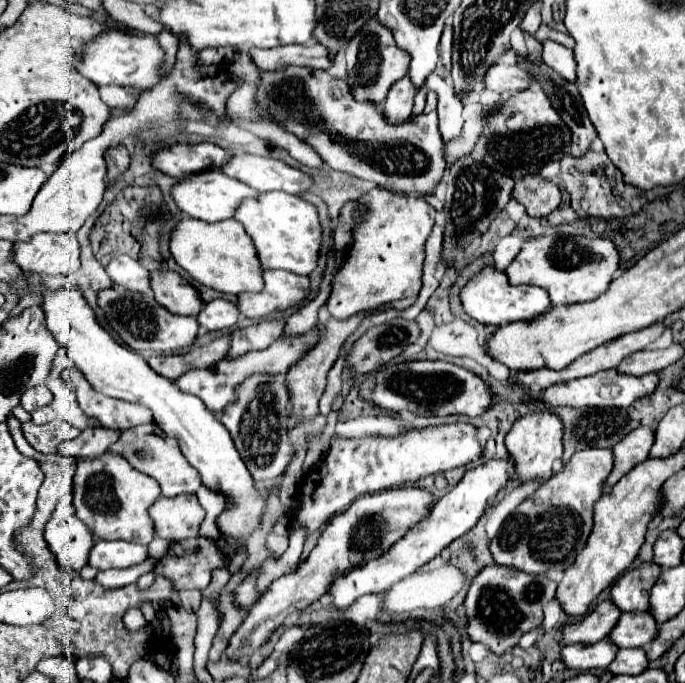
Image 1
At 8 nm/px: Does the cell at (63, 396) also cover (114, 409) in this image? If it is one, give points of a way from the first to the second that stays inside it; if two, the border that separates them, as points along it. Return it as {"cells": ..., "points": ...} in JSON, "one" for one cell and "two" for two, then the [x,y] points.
{"cells":"two","points":[[61,371],[61,379],[75,392],[78,404],[84,411],[84,414],[94,417],[99,421],[101,427]]}

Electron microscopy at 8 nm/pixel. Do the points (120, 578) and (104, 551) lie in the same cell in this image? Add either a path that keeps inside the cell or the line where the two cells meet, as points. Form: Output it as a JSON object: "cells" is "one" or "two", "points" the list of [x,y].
{"cells":"two","points":[[99,571],[127,568],[136,564],[141,564],[142,562],[145,562],[148,559]]}

